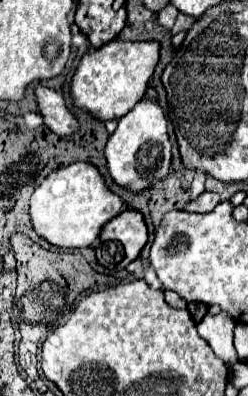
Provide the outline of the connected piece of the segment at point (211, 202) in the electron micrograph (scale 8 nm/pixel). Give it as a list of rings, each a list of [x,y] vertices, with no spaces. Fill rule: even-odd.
[[[205,191],[203,195],[199,195],[197,199],[189,201],[185,211],[193,211],[193,213],[209,213],[217,207],[217,203],[221,201],[221,197],[217,193],[211,193],[211,191]]]

